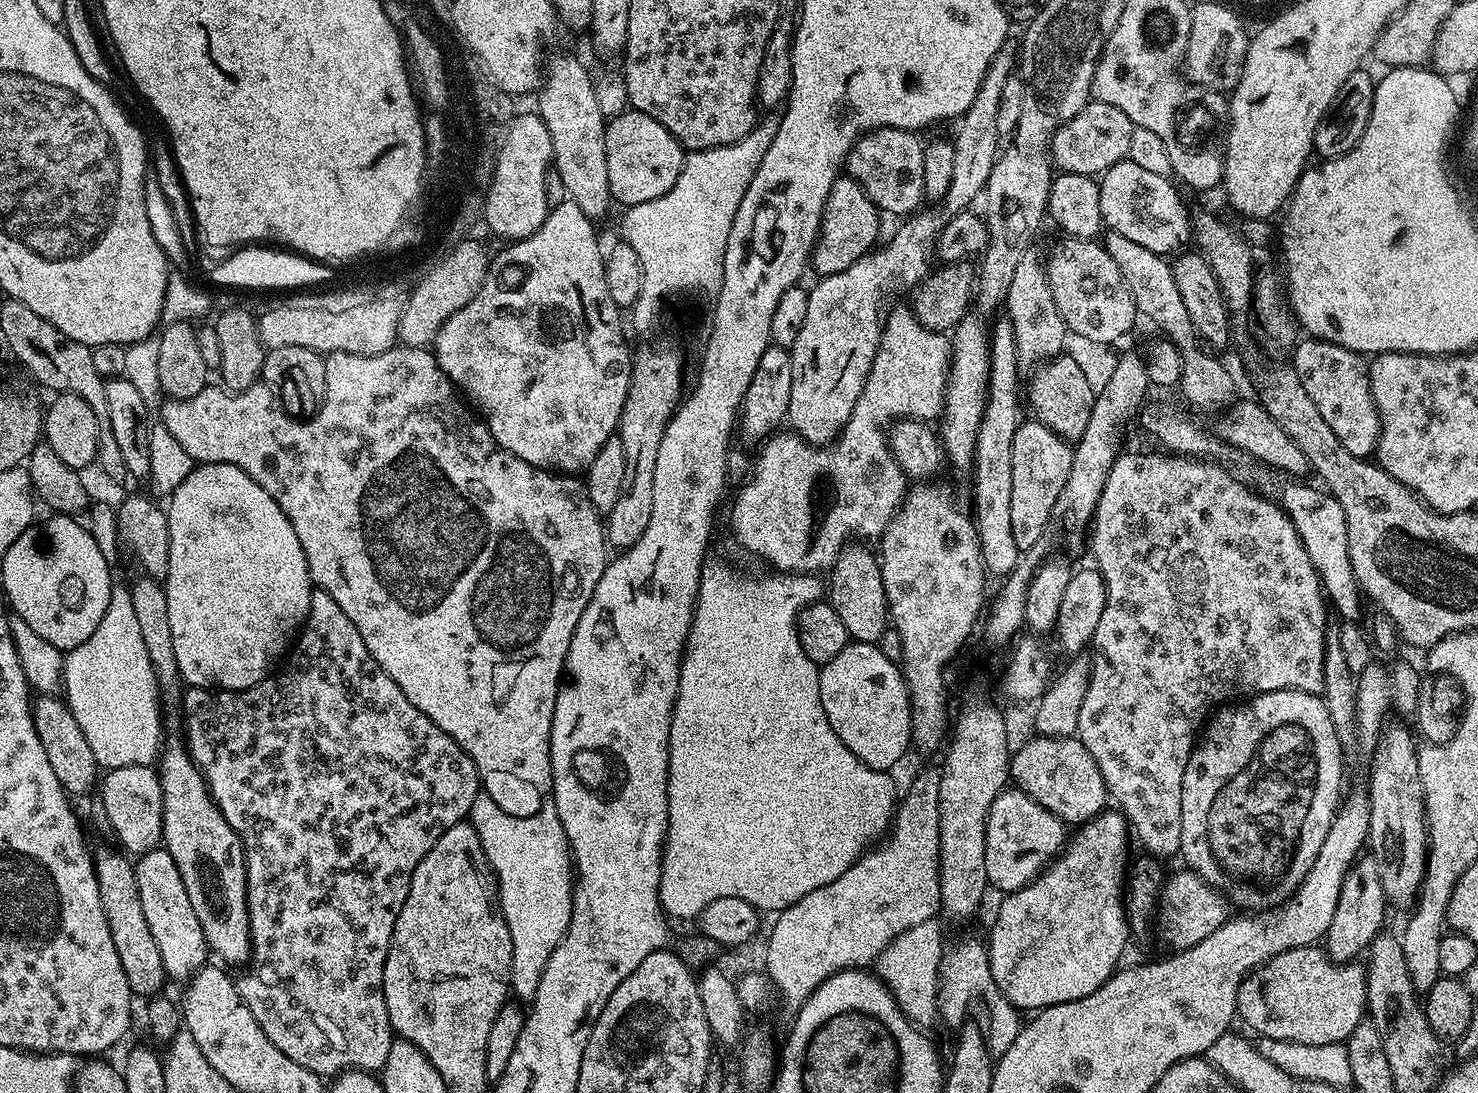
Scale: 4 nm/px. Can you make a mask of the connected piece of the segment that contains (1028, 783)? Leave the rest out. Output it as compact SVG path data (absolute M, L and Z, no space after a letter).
M1033 735L1033 740L1028 740L1020 749L1013 751L1010 756L1010 780L1019 791L1024 792L1034 802L1038 802L1050 814L1063 820L1065 825L1079 826L1087 820L1093 820L1099 812L1105 811L1109 803L1108 787L1102 778L1102 770L1098 770L1098 762L1090 758L1090 750L1082 746L1076 736L1041 736Z

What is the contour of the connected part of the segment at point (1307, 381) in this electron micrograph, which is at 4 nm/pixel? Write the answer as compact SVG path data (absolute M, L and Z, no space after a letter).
M1315 338L1301 339L1292 354L1291 367L1302 378L1302 386L1306 394L1314 398L1314 406L1318 406L1322 418L1330 422L1338 442L1342 442L1350 454L1371 457L1380 437L1380 415L1370 390L1369 361L1359 352L1351 352L1330 340Z

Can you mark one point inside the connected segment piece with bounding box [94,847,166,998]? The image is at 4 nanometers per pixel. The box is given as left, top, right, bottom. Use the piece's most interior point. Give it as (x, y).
(117, 883)

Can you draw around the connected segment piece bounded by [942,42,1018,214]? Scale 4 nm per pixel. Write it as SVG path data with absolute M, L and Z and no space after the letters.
M1006 42L990 62L990 66L982 78L982 86L978 90L978 94L974 94L974 102L970 102L970 106L964 111L964 115L959 117L958 123L955 125L955 127L957 126L956 136L954 135L952 140L954 178L950 178L948 192L942 201L942 207L948 211L948 214L965 211L971 205L968 203L975 196L977 199L983 193L986 182L990 178L990 170L996 164L998 149L1001 147L1002 133L998 130L998 110L1002 102L1002 90L1017 68L1017 49L1011 48L1011 43Z

